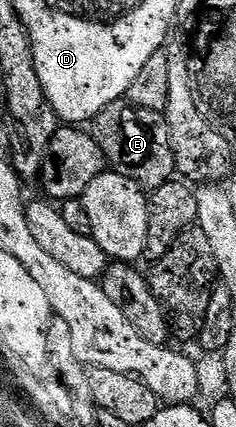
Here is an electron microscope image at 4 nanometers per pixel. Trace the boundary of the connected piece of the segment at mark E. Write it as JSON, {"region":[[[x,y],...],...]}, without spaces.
{"region":[[[120,100],[101,108],[101,112],[97,112],[97,116],[89,123],[89,133],[93,140],[97,140],[97,148],[101,148],[108,167],[116,174],[138,182],[144,191],[150,192],[161,188],[161,184],[170,182],[176,177],[175,153],[171,147],[171,133],[167,127],[166,117],[160,111],[138,110],[130,102]]]}

